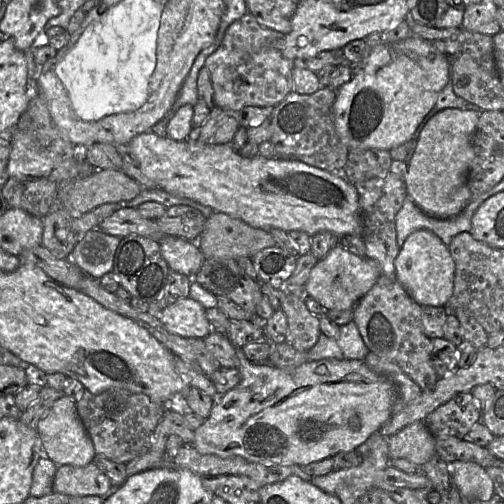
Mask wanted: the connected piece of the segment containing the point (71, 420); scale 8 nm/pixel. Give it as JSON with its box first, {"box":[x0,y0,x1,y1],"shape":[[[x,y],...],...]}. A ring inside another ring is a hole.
{"box":[37,395,96,466],"shape":[[[67,395],[60,397],[39,422],[37,432],[44,454],[58,465],[84,466],[96,455],[93,441],[88,435],[76,409],[75,401]]]}

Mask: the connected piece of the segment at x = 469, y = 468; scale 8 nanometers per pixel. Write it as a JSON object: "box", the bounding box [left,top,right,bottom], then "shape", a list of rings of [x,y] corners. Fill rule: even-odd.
{"box":[449,461,495,501],"shape":[[[466,461],[449,464],[449,475],[460,493],[470,501],[491,501],[495,495],[493,482],[485,468]]]}

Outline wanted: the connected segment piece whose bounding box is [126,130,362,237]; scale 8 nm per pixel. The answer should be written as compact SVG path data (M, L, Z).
M151 130L135 136L126 147L138 161L142 172L158 188L176 197L194 200L252 227L267 232L271 228L278 228L287 233L294 230L303 231L310 237L322 231L331 232L338 237L362 234L358 192L355 185L342 175L332 174L297 160L278 157L268 159L258 154L253 158L244 158L230 144L189 145L186 140L176 141L168 136L160 137Z

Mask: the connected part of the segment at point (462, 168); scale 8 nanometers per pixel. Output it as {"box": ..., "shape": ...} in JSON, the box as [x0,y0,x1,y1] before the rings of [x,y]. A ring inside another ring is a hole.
{"box":[403,108,480,219],"shape":[[[445,108],[422,129],[403,177],[408,197],[427,215],[438,219],[458,216],[471,201],[467,178],[473,161],[472,137],[480,112]]]}

